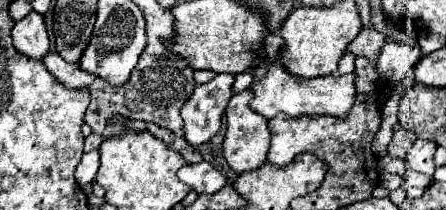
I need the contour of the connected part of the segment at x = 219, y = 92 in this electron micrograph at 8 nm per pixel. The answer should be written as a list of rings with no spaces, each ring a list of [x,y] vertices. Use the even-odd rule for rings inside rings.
[[[216,75],[212,81],[198,85],[182,107],[184,137],[192,147],[208,143],[222,129],[222,115],[232,97],[234,75]]]

